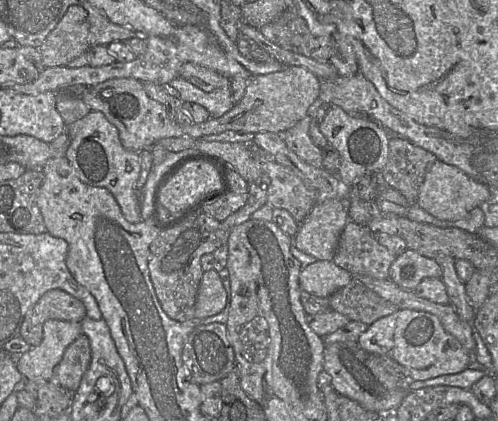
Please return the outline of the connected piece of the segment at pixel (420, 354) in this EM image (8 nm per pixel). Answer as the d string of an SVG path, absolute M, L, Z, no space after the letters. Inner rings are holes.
M398 309L368 326L358 338L359 346L370 354L386 356L405 378L423 381L441 375L459 373L474 361L460 342L449 334L433 314L411 309Z

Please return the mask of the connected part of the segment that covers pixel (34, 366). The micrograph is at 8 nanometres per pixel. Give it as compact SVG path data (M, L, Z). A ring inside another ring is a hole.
M47 320L41 343L16 357L18 371L25 380L49 381L66 348L81 334L81 322Z

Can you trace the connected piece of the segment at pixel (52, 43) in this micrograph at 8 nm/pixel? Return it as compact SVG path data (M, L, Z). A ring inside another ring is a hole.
M71 5L38 50L43 65L50 68L67 66L89 48L87 11L79 5Z

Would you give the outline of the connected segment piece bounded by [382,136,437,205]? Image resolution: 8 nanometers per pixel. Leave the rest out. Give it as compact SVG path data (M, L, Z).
M390 136L389 154L382 170L387 185L399 191L409 205L417 205L418 191L436 156L401 136Z

